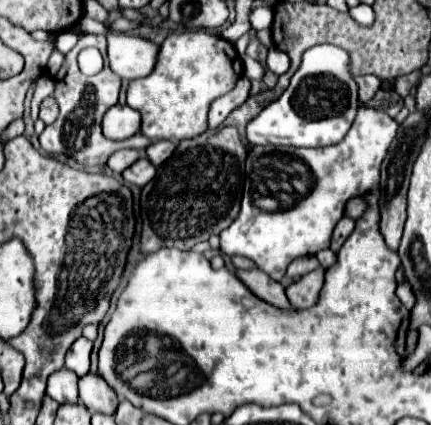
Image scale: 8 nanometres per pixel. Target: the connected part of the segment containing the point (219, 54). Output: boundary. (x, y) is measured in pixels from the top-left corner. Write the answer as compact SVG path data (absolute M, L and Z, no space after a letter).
M206 31L172 33L164 39L154 71L128 85L126 101L142 115L142 135L158 139L192 139L206 131L210 103L234 89L242 77L242 59L234 45Z

